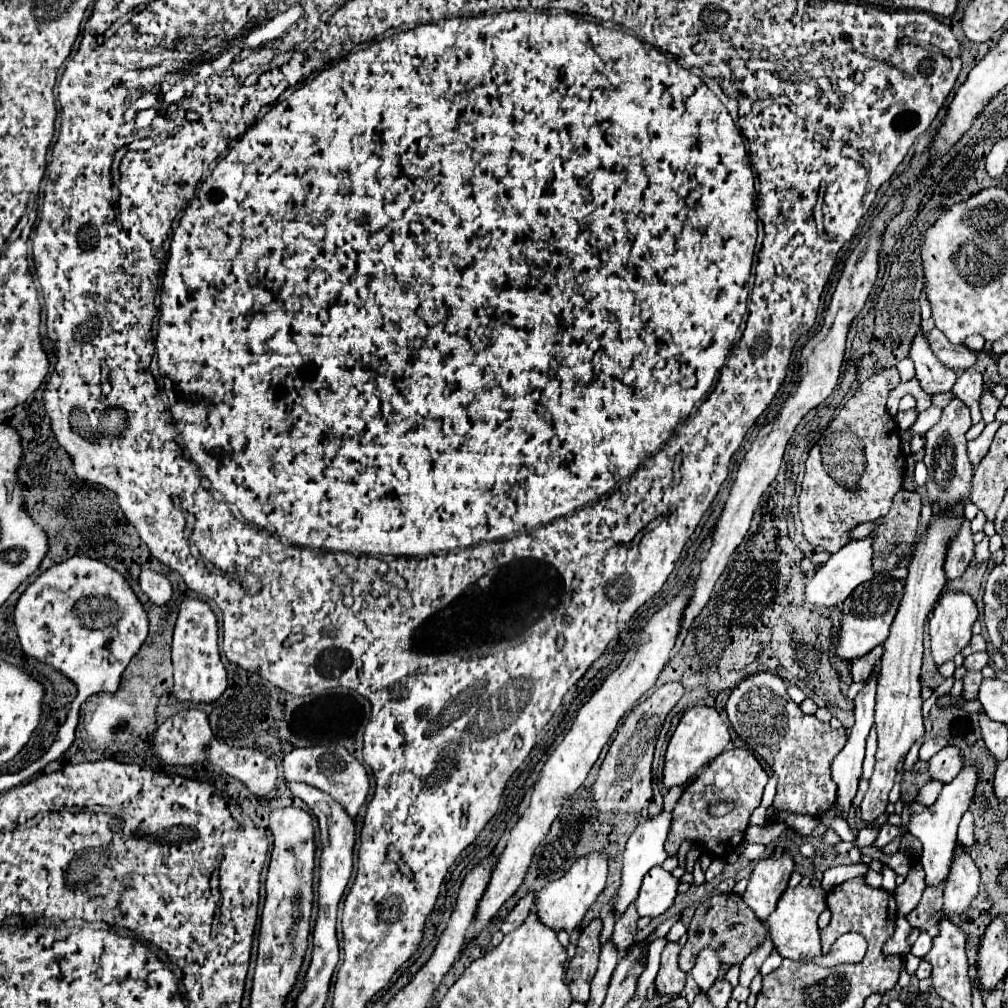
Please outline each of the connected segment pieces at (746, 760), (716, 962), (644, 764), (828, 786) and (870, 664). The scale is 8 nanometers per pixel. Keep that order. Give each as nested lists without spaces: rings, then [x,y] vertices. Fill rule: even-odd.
[[[730,748],[714,758],[708,766],[700,770],[700,774],[686,786],[684,794],[674,806],[674,822],[670,834],[666,838],[666,854],[676,856],[678,848],[684,840],[692,840],[704,852],[712,856],[726,856],[744,840],[744,832],[748,828],[750,814],[762,800],[762,790],[768,782],[768,772],[758,764],[754,754],[744,748]],[[716,802],[734,802],[734,810],[722,818],[714,818],[708,814],[708,806]]]
[[[704,948],[698,954],[696,964],[690,970],[690,974],[696,980],[696,984],[706,992],[716,982],[718,974],[720,974],[720,958],[718,958],[718,954],[714,954],[714,950],[710,950],[710,948]]]
[[[670,682],[658,688],[650,698],[640,702],[618,728],[614,742],[600,766],[596,782],[590,786],[588,798],[594,800],[596,810],[612,812],[612,814],[628,814],[628,812],[642,812],[648,808],[652,800],[652,756],[658,732],[672,710],[672,706],[682,698],[684,688],[680,682]]]
[[[758,672],[742,680],[730,694],[726,704],[728,720],[736,734],[770,766],[778,778],[774,798],[774,818],[780,812],[796,812],[820,818],[836,802],[836,786],[830,778],[830,762],[846,744],[844,728],[830,728],[830,724],[806,716],[786,692],[786,684],[772,672]]]
[[[882,646],[874,648],[870,654],[858,658],[856,662],[852,662],[852,668],[850,668],[850,676],[852,676],[852,682],[862,682],[868,678],[870,670],[880,662],[880,656],[882,656]]]

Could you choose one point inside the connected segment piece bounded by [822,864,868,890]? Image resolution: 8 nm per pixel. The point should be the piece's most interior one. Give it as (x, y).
(833, 876)

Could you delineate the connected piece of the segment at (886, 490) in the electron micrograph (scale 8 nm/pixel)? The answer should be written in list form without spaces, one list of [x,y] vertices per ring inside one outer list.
[[[896,368],[882,370],[870,376],[866,382],[860,384],[856,394],[844,404],[840,414],[830,422],[830,426],[810,450],[800,492],[800,520],[804,524],[806,540],[830,554],[850,542],[850,530],[854,526],[882,518],[890,510],[894,494],[902,488],[906,462],[902,462],[900,430],[896,428],[896,420],[886,410],[888,392],[898,384],[900,376]]]

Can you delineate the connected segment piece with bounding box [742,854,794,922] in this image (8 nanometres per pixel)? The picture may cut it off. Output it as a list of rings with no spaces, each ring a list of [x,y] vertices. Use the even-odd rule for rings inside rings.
[[[782,854],[778,858],[770,856],[756,864],[742,900],[754,910],[758,920],[764,922],[774,912],[778,898],[788,886],[792,870],[794,862],[790,854]]]

